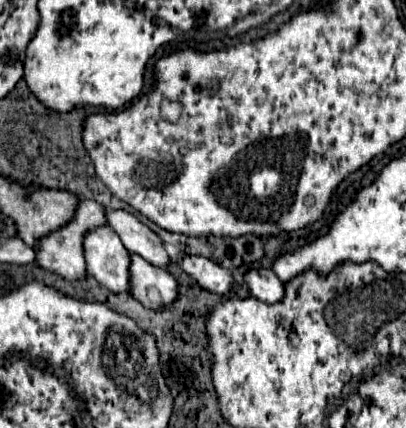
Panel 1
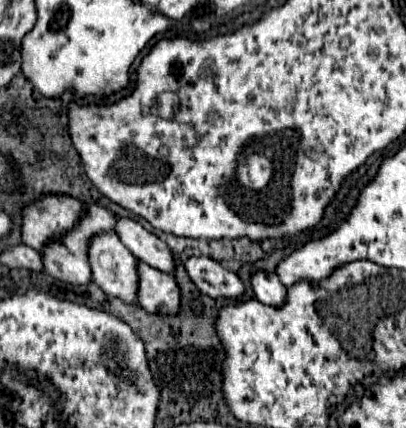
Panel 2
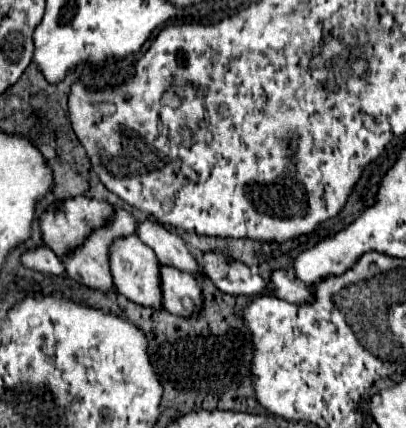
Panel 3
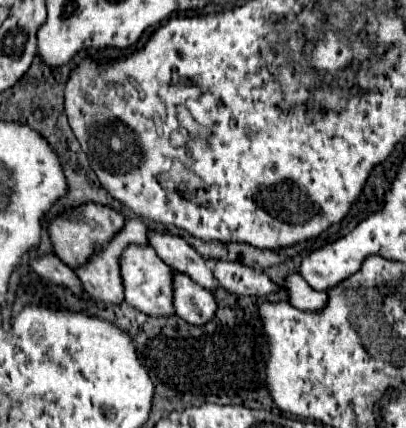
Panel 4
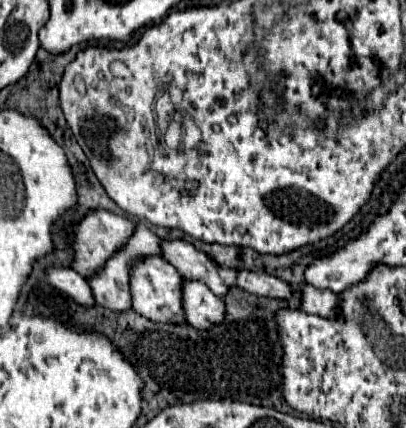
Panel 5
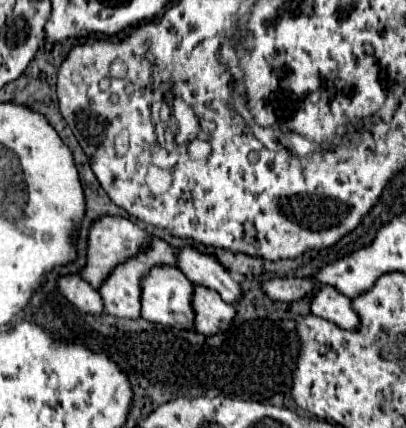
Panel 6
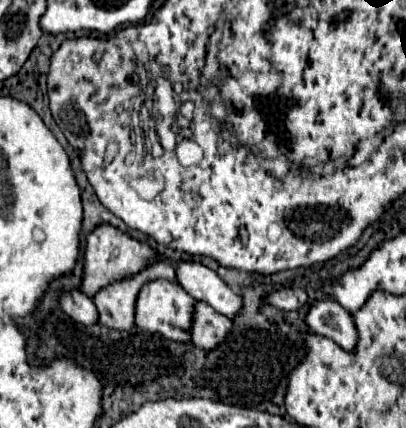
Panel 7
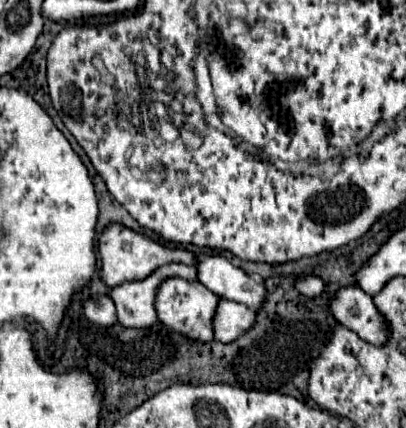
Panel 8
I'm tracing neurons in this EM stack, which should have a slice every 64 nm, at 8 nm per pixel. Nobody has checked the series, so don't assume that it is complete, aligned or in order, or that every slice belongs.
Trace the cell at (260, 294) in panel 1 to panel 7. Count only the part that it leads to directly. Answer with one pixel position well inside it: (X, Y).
(326, 318)

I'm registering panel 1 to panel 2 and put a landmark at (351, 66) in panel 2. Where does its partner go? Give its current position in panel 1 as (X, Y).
(358, 70)

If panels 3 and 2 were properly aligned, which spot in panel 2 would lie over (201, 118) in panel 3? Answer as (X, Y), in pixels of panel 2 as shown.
(193, 125)

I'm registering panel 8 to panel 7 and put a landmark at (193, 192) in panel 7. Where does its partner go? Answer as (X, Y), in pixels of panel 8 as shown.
(199, 182)

